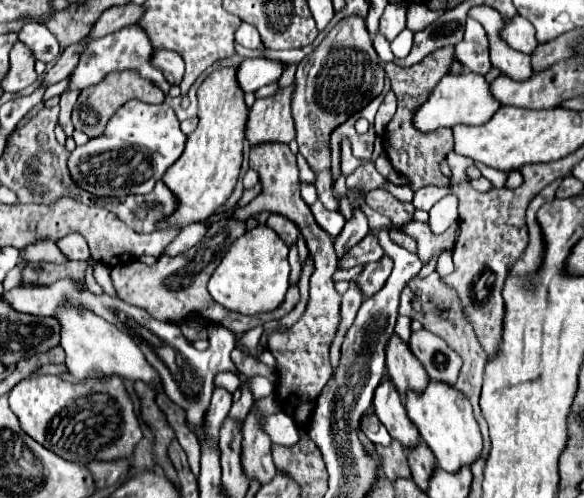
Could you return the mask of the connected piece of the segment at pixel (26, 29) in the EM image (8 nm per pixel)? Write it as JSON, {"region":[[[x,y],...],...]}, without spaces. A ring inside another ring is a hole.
{"region":[[[25,24],[19,32],[19,40],[25,42],[33,50],[37,60],[51,62],[59,56],[59,42],[45,26]]]}

